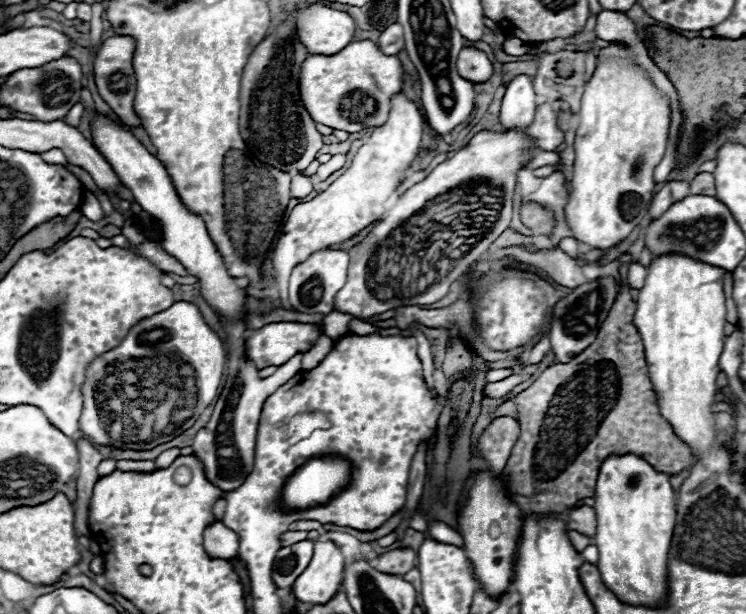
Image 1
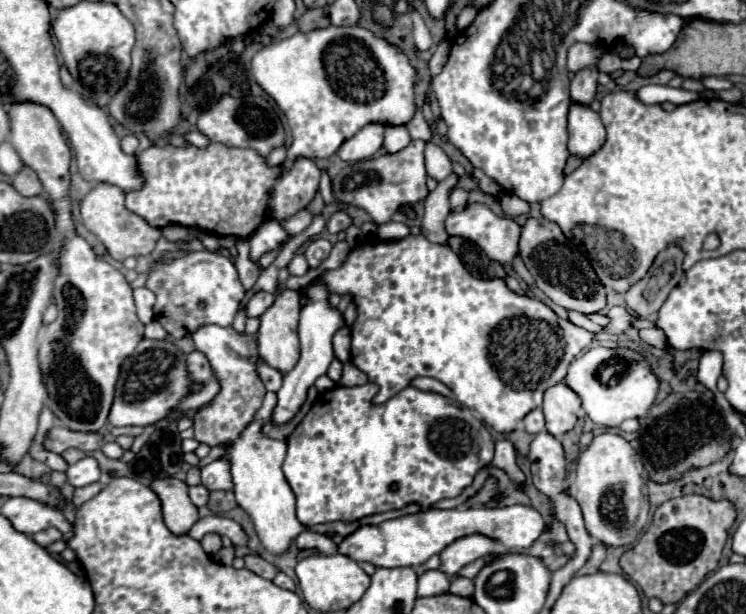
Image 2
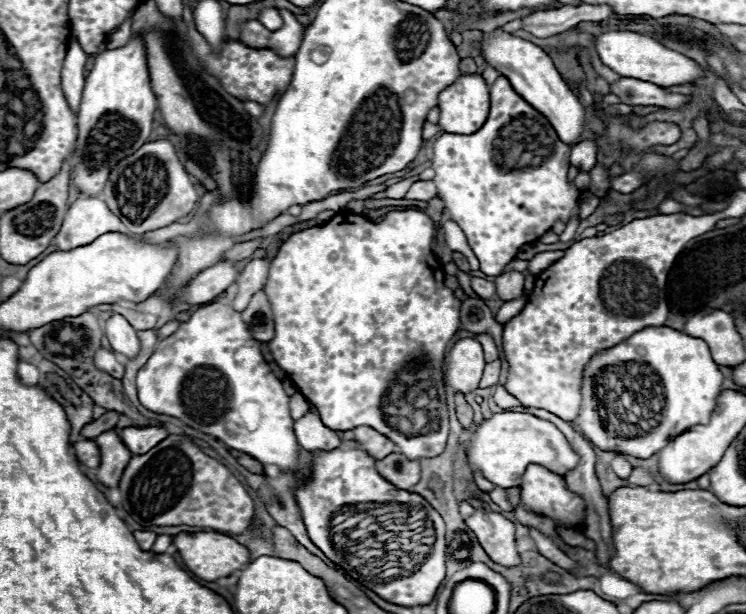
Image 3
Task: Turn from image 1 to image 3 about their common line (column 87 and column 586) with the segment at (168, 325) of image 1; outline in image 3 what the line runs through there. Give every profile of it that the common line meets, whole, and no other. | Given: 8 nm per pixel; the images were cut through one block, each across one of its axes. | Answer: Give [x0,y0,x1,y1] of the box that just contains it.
[584,326,724,458]

